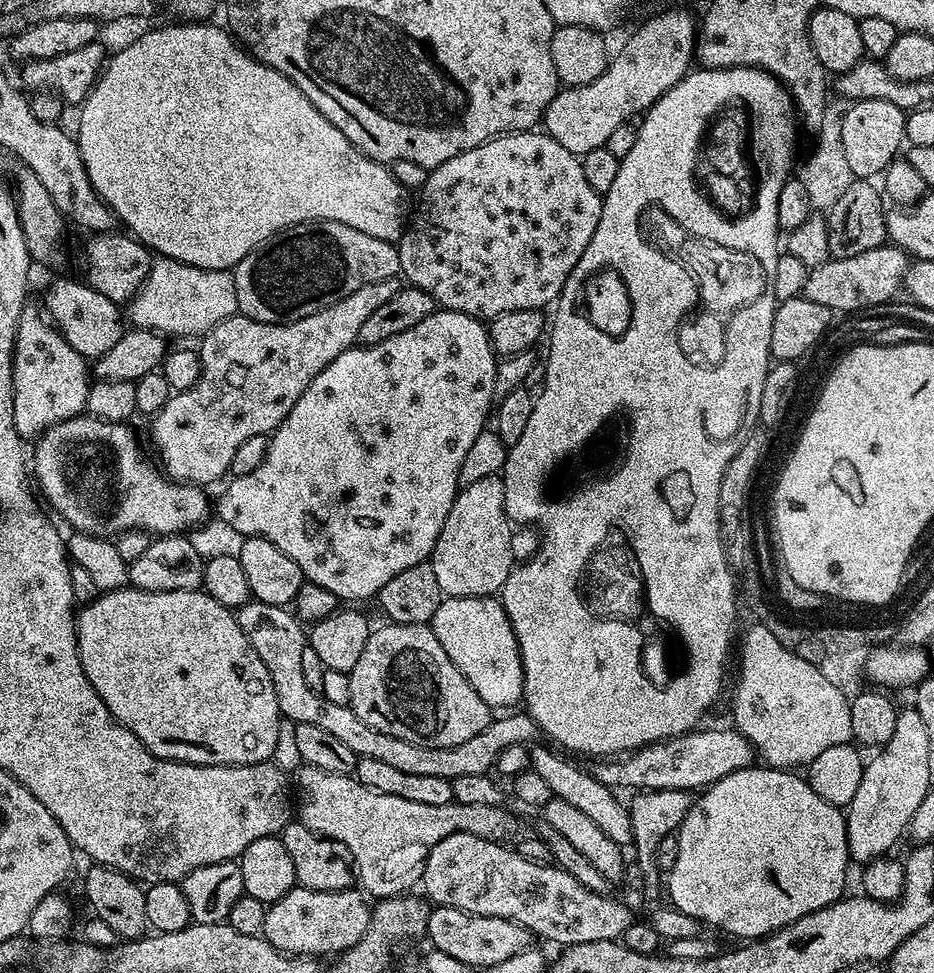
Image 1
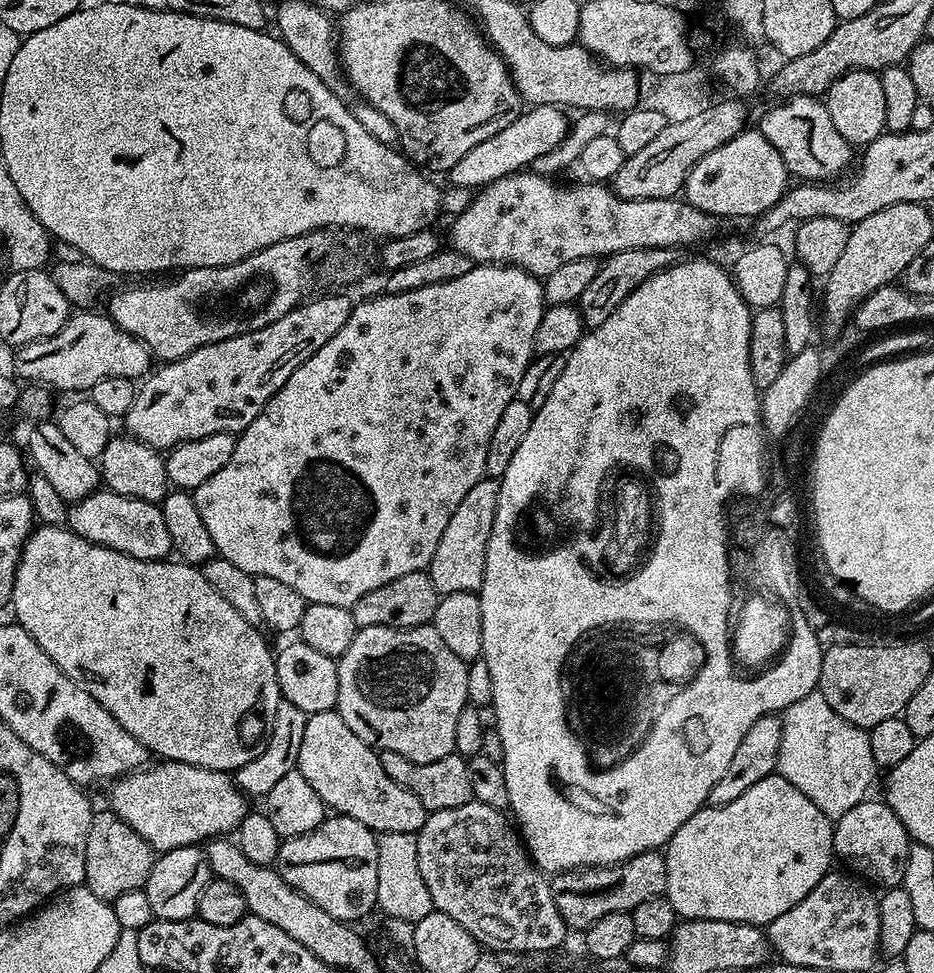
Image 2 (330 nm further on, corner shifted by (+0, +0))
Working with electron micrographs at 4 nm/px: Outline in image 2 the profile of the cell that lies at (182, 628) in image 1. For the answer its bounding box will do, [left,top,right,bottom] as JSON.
[11,524,281,773]

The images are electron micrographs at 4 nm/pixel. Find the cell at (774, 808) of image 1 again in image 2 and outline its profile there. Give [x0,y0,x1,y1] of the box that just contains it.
[663,774,834,926]

